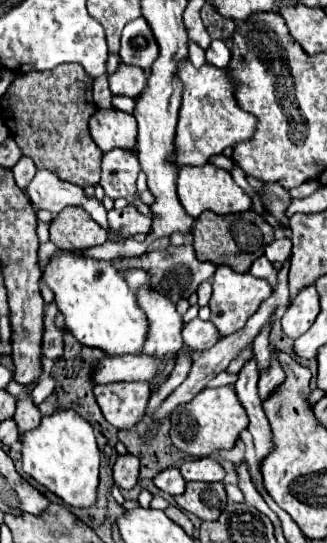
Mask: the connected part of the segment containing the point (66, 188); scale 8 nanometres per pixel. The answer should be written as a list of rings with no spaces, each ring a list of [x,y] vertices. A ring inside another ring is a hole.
[[[38,171],[36,177],[30,181],[30,185],[26,187],[26,195],[30,197],[36,209],[48,209],[52,213],[60,213],[68,205],[82,207],[102,229],[106,229],[112,235],[110,241],[114,243],[126,241],[124,235],[114,233],[108,227],[108,219],[106,219],[108,211],[100,199],[88,197],[84,193],[84,187],[76,187],[74,183],[60,179],[54,171]]]

